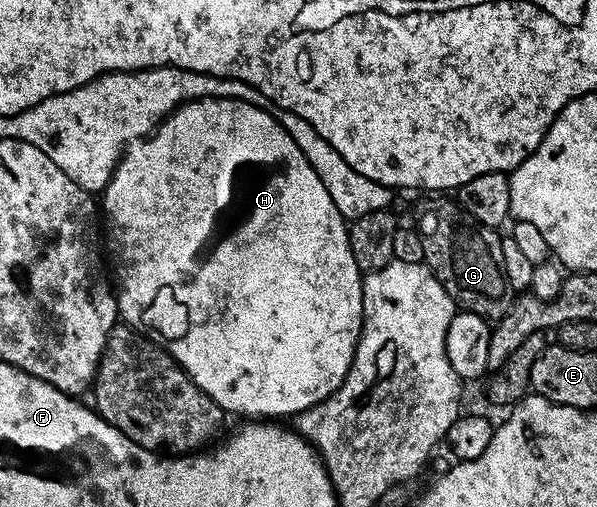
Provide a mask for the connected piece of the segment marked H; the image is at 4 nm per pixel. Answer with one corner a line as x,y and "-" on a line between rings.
246,98
241,99
193,99
190,103
183,103
175,108
146,139
137,139
134,143
127,145
126,151
119,159
119,164
115,167
115,172
111,174
111,179
101,192
101,211
107,214
107,219
111,222
111,239
115,242
115,251
119,254
119,263
123,266
123,288
118,288
117,302
119,305
119,315
126,326
131,327
134,331
140,331
147,338
152,339
159,344
164,351
171,356
187,371
187,376
193,380
208,395
217,401
217,405
225,413
231,411
239,417
283,417
279,415
288,415
294,417
301,411
307,411
313,405
325,401
340,385
345,381
345,377
351,368
351,362
355,356
355,350
359,344
359,334
363,328
363,275
360,272
357,261
353,261
353,249
349,245
348,220
344,219
343,214
333,205
333,197
329,197
329,189
317,177
313,165
301,153
299,146
293,141
293,137
286,129
283,128
282,122
270,115
272,112
266,106
254,107
253,104
247,103

